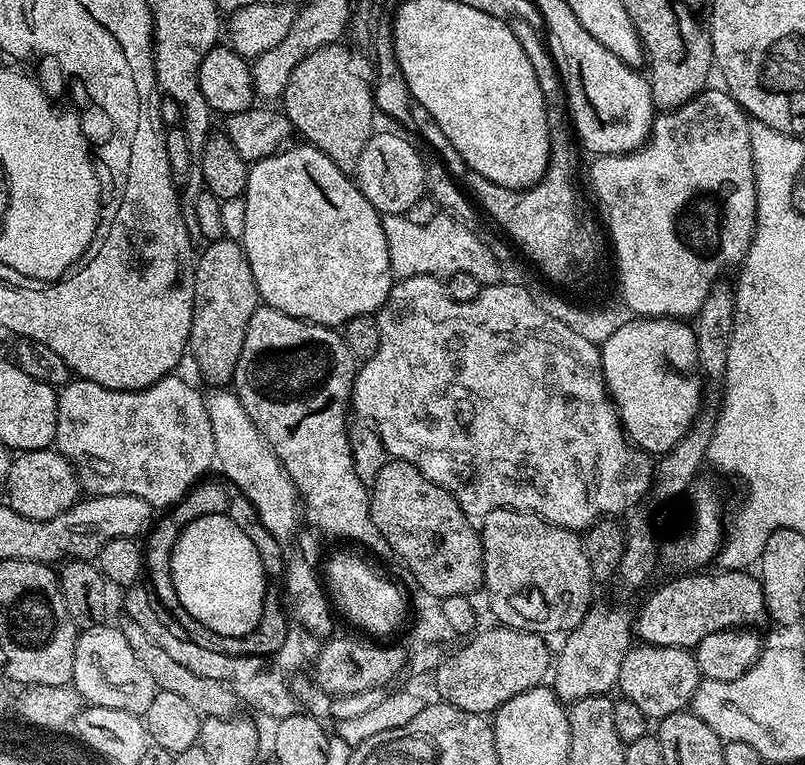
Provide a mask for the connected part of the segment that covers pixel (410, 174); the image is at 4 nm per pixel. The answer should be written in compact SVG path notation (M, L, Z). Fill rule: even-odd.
M377 131L366 142L362 158L358 158L354 180L360 193L376 207L377 212L384 216L403 216L414 202L426 196L425 171L426 160L406 137L396 132Z

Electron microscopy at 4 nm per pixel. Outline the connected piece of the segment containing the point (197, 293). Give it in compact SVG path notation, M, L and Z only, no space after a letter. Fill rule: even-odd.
M225 238L205 243L203 247L204 253L195 257L194 271L190 276L194 282L194 310L190 322L188 352L197 370L212 386L228 386L232 384L232 375L238 366L238 354L242 354L242 342L246 342L246 326L250 326L250 318L254 318L254 310L261 307L262 301L243 243Z

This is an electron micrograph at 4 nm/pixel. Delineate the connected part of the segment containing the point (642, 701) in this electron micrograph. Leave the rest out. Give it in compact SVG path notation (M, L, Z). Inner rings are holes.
M641 643L622 662L618 692L623 699L635 702L649 721L659 722L664 716L685 711L693 703L701 679L698 662L689 649Z

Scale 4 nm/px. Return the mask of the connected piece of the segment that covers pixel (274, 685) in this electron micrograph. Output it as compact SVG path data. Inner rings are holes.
M132 586L125 591L128 593L124 596L125 613L123 615L129 620L138 622L138 626L142 626L142 630L146 633L146 638L150 638L154 646L166 650L166 654L170 654L174 662L186 666L186 670L198 674L198 678L214 678L217 682L230 686L230 690L234 690L236 697L241 701L249 700L264 716L276 716L275 718L285 720L301 711L300 702L292 695L285 673L280 671L269 657L231 656L218 654L215 650L205 650L204 647L196 645L187 634L177 631L158 611L157 605L150 599L149 589L140 587Z

